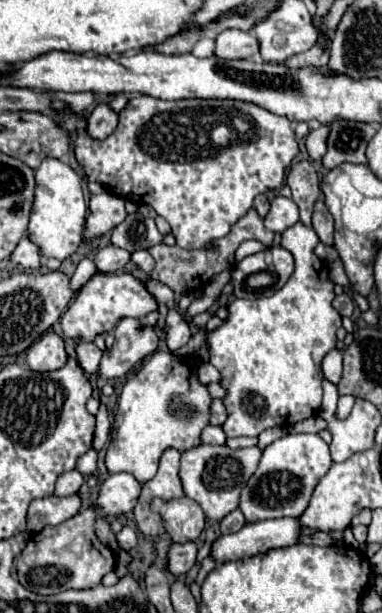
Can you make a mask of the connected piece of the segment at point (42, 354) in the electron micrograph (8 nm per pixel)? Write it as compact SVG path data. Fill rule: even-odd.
M49 331L27 351L27 363L33 371L57 371L67 363L63 339Z

